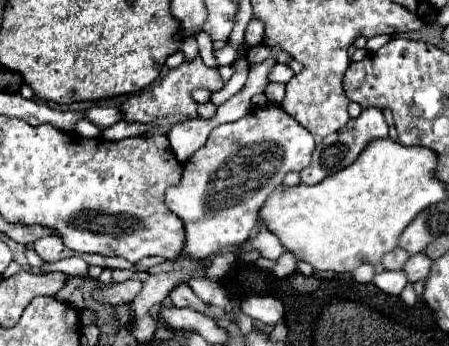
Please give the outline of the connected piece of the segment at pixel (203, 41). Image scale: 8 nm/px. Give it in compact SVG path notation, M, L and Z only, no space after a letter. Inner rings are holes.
M200 32L200 34L196 36L196 42L198 42L198 50L200 50L202 62L204 62L206 66L212 66L212 68L218 66L216 58L214 58L214 48L212 48L210 36L206 36L206 32Z

